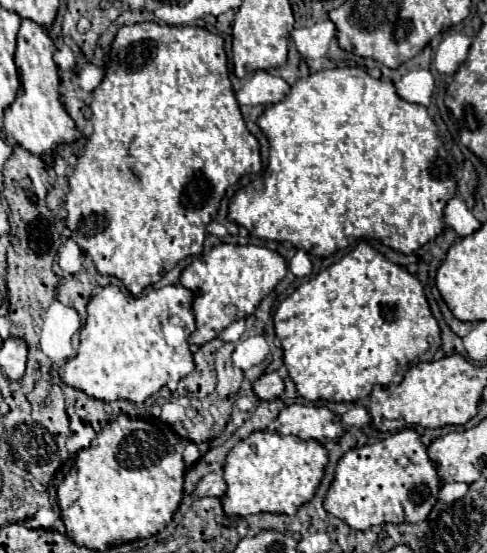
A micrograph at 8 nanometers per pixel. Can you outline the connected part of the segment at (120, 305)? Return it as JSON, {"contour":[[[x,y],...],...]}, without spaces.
{"contour":[[[108,284],[90,298],[86,314],[86,324],[80,330],[78,354],[58,368],[58,376],[66,386],[82,390],[86,396],[102,402],[130,400],[134,404],[142,404],[146,398],[166,386],[168,380],[178,382],[194,370],[194,360],[188,344],[188,336],[196,328],[192,314],[192,292],[182,284],[164,286],[138,298],[126,296],[118,286]]]}

